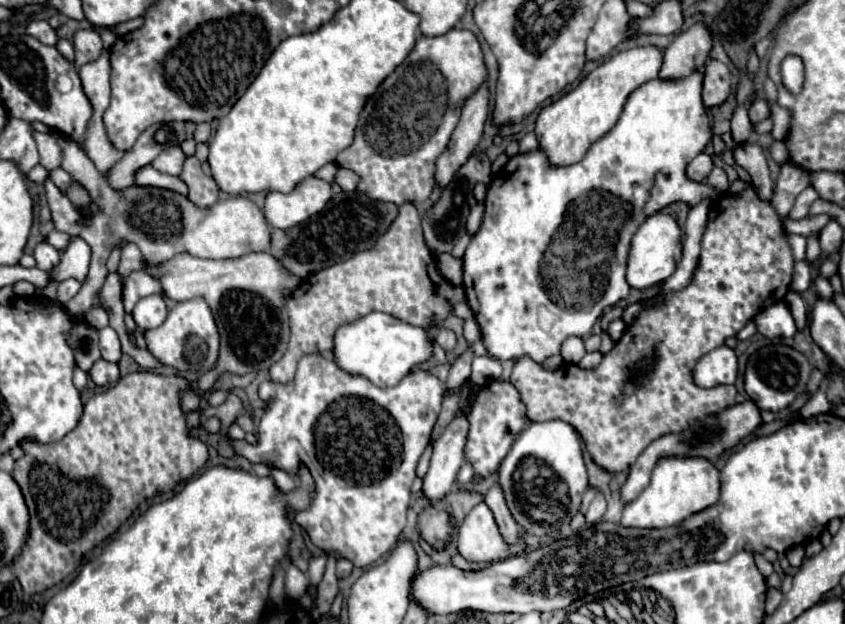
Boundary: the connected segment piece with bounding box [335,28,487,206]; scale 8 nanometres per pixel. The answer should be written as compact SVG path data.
M451 28L449 32L441 34L441 36L421 36L417 38L417 44L415 48L411 50L411 54L393 70L391 76L387 76L387 80L379 86L373 102L375 106L367 106L365 114L359 116L359 124L357 124L357 130L355 130L355 140L349 148L341 150L339 156L337 156L337 166L341 168L349 168L353 172L357 172L361 176L361 182L357 186L359 192L365 192L367 196L371 198L379 198L383 202L395 202L397 206L401 204L409 204L409 202L421 202L421 200L427 200L435 188L435 178L433 178L433 172L435 172L435 160L443 154L443 150L447 148L447 142L459 122L459 116L461 116L461 110L463 110L463 104L467 98L471 98L479 88L481 84L487 80L487 66L485 66L485 60L483 60L483 52L481 52L481 46L479 46L479 40L477 36L471 32L471 30L465 30L465 28Z

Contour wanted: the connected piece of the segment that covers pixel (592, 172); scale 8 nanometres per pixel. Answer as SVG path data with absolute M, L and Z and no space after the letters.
M695 72L679 82L655 78L639 86L629 96L619 122L595 142L577 164L547 168L541 150L535 150L531 154L517 154L495 174L485 198L483 224L471 238L463 256L467 304L481 328L481 338L489 356L509 360L527 354L543 364L549 356L561 354L565 338L587 336L609 306L629 296L631 286L625 280L627 256L637 228L653 214L645 204L661 168L667 164L669 168L679 168L677 202L695 206L703 200L721 196L719 190L707 188L704 182L691 182L685 172L687 164L703 152L713 136L705 106L701 108L701 80L703 74Z

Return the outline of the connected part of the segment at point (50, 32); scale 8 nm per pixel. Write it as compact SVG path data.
M31 20L31 22L27 22L25 32L31 34L31 36L35 36L37 40L41 40L43 44L57 44L55 30L47 22L43 22L43 20Z

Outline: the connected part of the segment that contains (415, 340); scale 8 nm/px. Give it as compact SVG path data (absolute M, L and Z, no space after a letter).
M371 312L353 322L341 324L333 336L333 360L335 364L351 374L363 376L379 388L397 386L399 380L413 370L417 364L431 356L431 342L427 340L425 328L407 326L389 314Z

